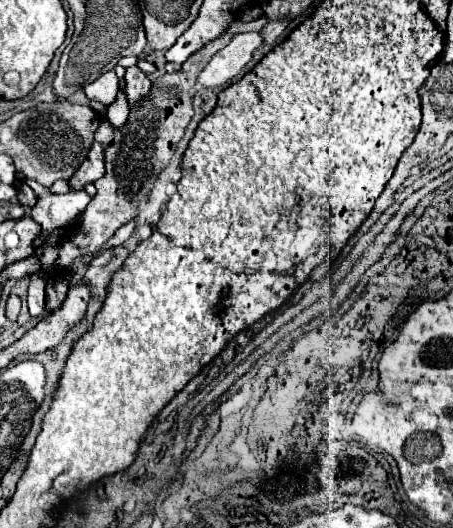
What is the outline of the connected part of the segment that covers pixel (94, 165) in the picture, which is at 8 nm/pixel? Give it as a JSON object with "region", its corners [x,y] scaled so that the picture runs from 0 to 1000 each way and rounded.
{"region":[[[208,269],[190,303],[194,307],[181,307],[172,326],[163,326],[163,333],[155,337],[163,360],[185,356],[190,345],[212,345],[216,337],[230,333],[230,273]]]}

